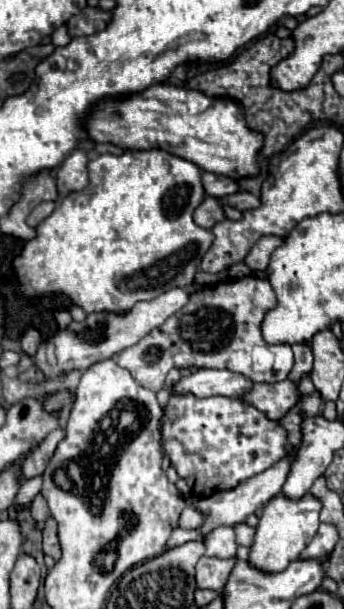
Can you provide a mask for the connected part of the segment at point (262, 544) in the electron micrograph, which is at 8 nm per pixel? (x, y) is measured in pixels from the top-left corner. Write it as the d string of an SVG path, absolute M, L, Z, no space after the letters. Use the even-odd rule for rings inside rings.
M310 492L298 500L286 498L284 494L274 496L262 510L256 528L256 538L250 548L250 562L264 572L284 570L292 560L296 560L302 554L302 550L310 544L310 540L318 532L320 510L322 510L322 502L318 502L318 498L314 498Z

